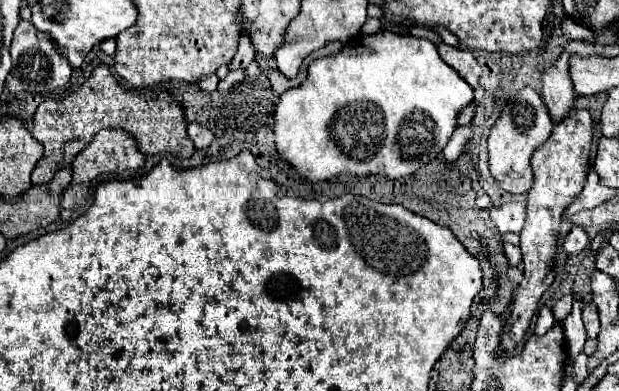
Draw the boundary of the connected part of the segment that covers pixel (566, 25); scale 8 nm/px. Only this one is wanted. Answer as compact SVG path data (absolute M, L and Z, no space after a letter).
M563 16L563 18L561 18L561 30L563 30L563 34L565 34L569 40L573 40L573 38L585 38L585 40L593 42L593 32L591 32L591 28L585 28L585 26L577 24L571 16Z

